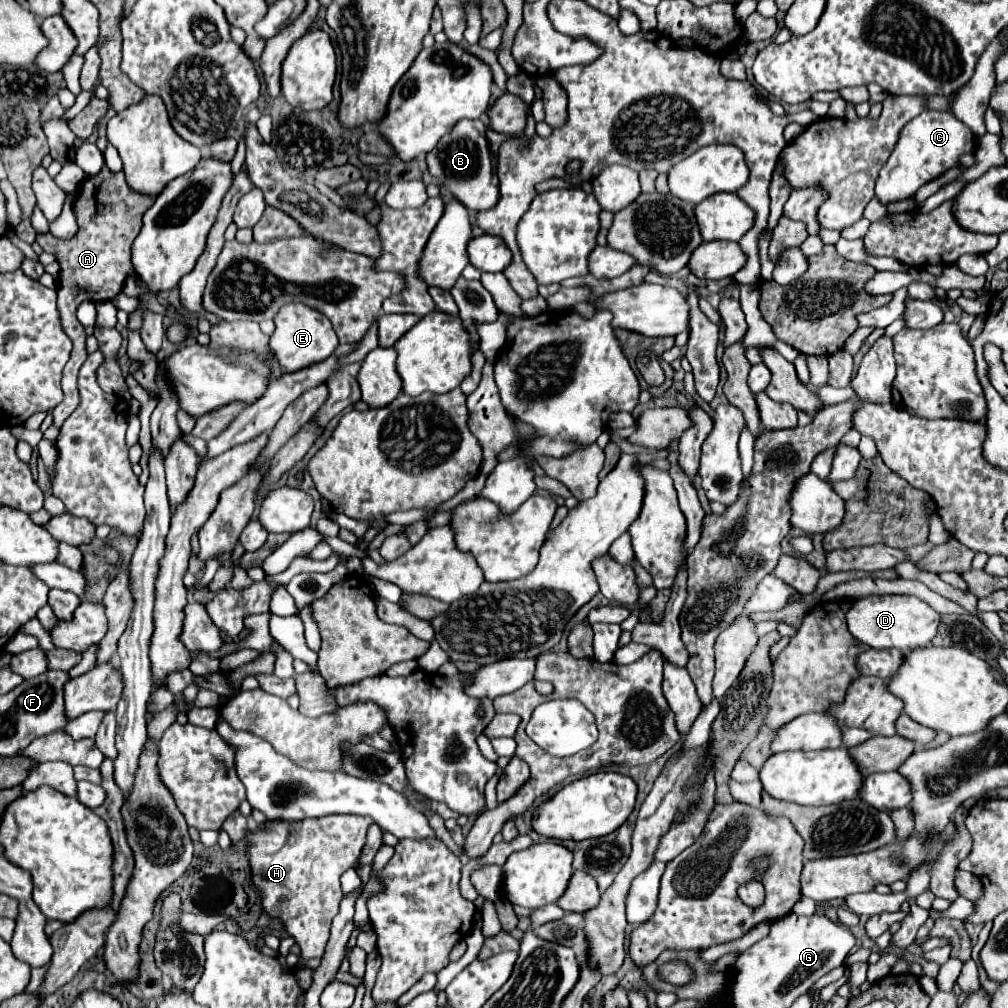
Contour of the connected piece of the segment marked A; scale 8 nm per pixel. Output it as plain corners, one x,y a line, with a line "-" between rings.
106,165
100,173
88,175
82,181
80,195
74,203
74,215
78,221
78,233
70,239
56,239
52,233
38,233
36,241
42,245
46,253
52,253
60,265
60,283
58,283
58,311
62,317
62,327
66,335
72,339
74,349
70,361
62,372
63,401
52,411
53,422
60,428
62,421
70,415
70,411
78,405
78,369
86,361
86,333
80,321
76,319
78,305
86,299
102,302
112,300
120,291
126,275
132,271
130,247
134,237
140,233
142,215
152,207
154,197
136,193
128,187
124,173
112,173

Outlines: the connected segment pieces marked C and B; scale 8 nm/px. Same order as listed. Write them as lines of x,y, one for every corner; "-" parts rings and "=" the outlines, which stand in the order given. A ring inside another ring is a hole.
926,109
902,127
896,147
876,181
876,195
884,205
890,201
902,201
906,197
912,197
918,187
958,165
958,157
962,153
974,153
974,149
976,145
972,131
950,111
=
462,119
454,129
442,137
438,147
426,155
430,175
444,181
448,191
458,197
472,211
488,211
498,199
498,177
494,173
494,163
490,157
490,147
486,139
486,127
480,119

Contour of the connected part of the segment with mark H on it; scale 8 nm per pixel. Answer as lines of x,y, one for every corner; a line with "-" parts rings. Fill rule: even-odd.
326,815
326,817
314,817
314,819
302,819
302,821
266,821
264,825
256,829
248,829
244,843
248,845
246,855
250,863
252,883
256,887
256,893
260,895
262,909
270,917
276,917
282,921
284,931
294,937
294,941
302,949
302,957
322,957
324,945
330,937
330,923
338,913
338,905
342,901
342,889
340,889
340,875
346,869
352,869
358,865
360,853
366,845
366,831
372,825
372,817
360,817
360,815

